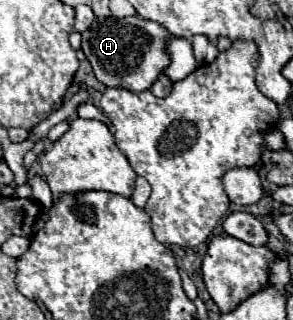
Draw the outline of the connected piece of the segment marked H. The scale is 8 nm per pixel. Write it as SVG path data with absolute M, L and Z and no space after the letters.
M127 16L119 20L107 18L103 22L95 20L91 28L83 32L81 48L91 62L99 82L139 94L143 90L149 90L157 76L169 64L169 56L165 52L165 38L169 36L169 30L165 30L161 24L139 16Z

